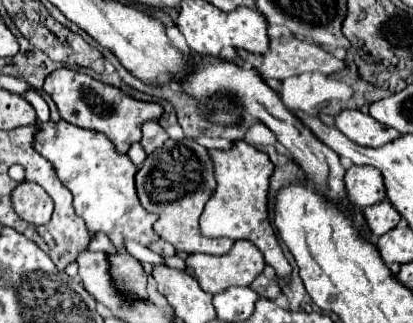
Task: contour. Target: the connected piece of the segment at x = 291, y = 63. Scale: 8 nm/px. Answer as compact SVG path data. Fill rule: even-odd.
M293 35L279 37L279 39L271 39L269 51L265 55L253 55L253 53L247 53L247 51L239 51L239 57L243 61L247 61L249 65L253 65L255 71L259 71L259 75L263 79L279 79L279 81L283 81L287 77L293 77L293 75L307 73L307 71L319 71L319 73L331 75L337 69L345 69L345 63L341 59L329 55L327 51L323 51L317 45L307 43L307 41L301 41L301 39L293 37Z

